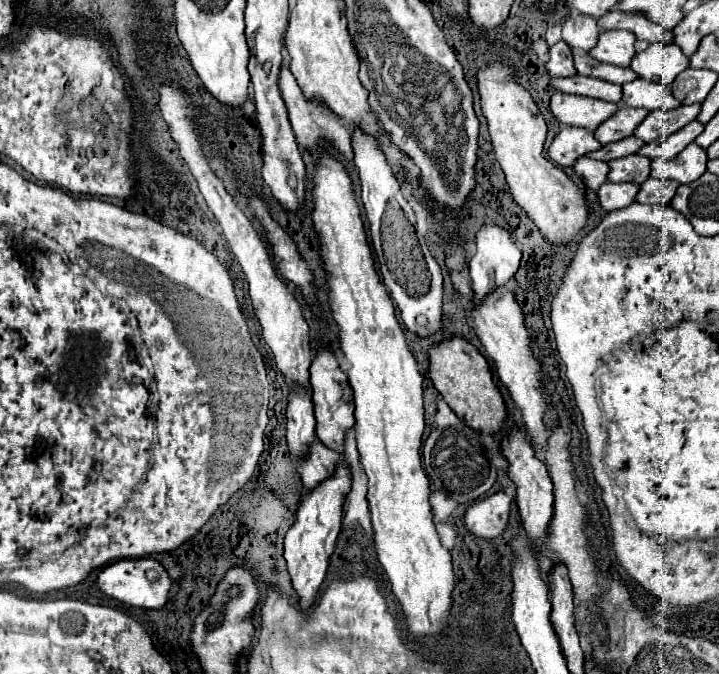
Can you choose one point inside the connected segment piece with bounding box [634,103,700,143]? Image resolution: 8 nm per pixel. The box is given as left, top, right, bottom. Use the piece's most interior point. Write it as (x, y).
(658, 124)

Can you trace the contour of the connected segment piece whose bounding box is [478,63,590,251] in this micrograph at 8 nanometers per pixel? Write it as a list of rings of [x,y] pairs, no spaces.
[[[494,63],[478,71],[478,91],[484,117],[488,119],[488,131],[496,159],[506,175],[510,195],[536,223],[542,237],[558,251],[586,227],[590,219],[590,207],[578,185],[554,163],[544,159],[546,123],[530,97],[530,93],[512,79],[512,69]]]

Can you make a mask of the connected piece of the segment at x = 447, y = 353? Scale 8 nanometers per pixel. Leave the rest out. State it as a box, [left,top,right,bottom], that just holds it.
[428,337,508,435]

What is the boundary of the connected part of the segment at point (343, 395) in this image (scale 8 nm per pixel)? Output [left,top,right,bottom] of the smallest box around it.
[310,347,354,453]

